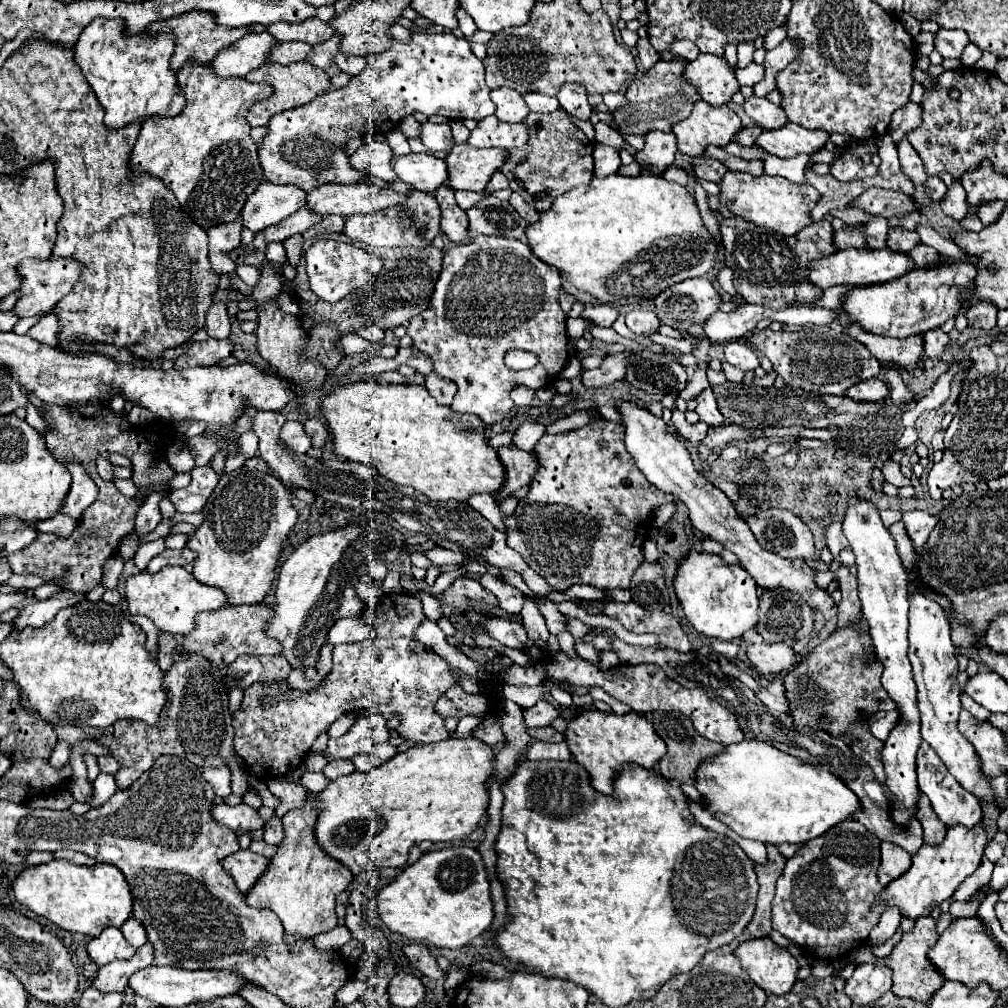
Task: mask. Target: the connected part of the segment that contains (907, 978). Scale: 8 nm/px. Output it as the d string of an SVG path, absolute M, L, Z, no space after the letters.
M922 916L916 920L914 930L912 932L904 932L902 940L894 946L892 954L886 958L886 964L894 970L894 986L892 992L896 996L904 996L904 998L912 998L918 1002L926 1002L930 1000L930 996L942 988L942 984L946 980L942 980L942 976L938 976L938 970L934 968L934 964L928 962L928 950L932 948L932 944L938 940L938 932L936 932L936 922L930 916Z

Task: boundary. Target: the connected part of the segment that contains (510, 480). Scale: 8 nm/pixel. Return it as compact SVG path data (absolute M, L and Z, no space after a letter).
M514 446L498 448L498 460L502 460L502 466L506 468L506 488L502 488L502 492L496 492L494 500L502 502L510 494L518 492L522 486L530 484L538 464L534 452L526 452Z

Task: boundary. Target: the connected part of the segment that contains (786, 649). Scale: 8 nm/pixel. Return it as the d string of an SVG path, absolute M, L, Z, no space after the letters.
M782 642L748 646L746 656L760 674L782 674L796 664L794 650Z

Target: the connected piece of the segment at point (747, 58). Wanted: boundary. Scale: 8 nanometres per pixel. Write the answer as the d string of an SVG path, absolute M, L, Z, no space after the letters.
M738 44L738 68L746 68L752 62L754 44Z

